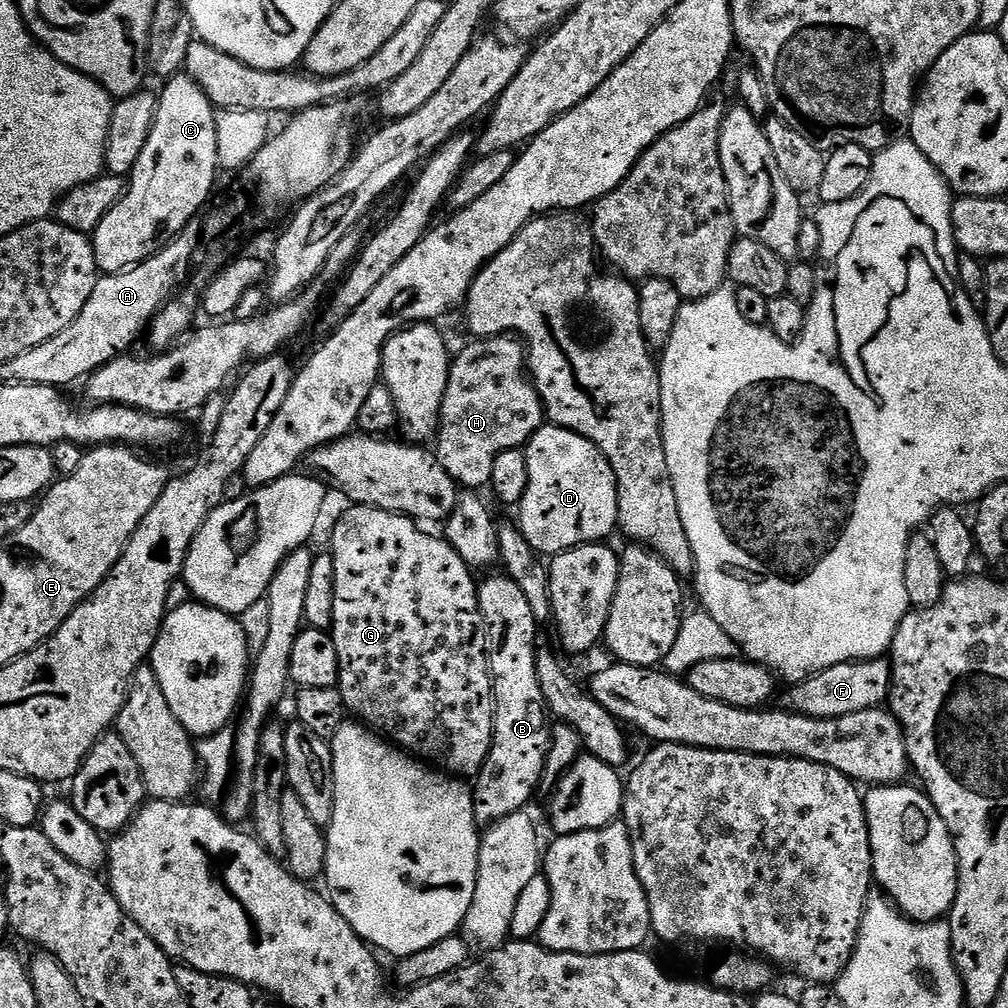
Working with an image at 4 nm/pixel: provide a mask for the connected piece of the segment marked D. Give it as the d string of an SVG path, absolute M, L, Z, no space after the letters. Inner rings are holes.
M548 422L530 437L524 457L528 467L528 485L518 506L518 527L537 554L559 554L567 552L569 548L578 548L581 544L604 542L609 539L607 536L612 531L617 531L620 519L614 470L608 459L598 450L598 446L594 446L594 442L568 428L559 428L558 425Z

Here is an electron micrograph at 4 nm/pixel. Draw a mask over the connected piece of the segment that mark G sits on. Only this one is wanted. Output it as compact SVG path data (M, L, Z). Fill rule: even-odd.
M367 506L349 507L349 512L340 516L340 521L332 528L332 549L334 562L334 622L331 634L338 650L340 663L340 683L338 685L345 709L352 712L357 721L387 738L393 745L407 750L413 757L431 762L437 769L460 778L472 778L479 773L481 766L492 749L492 731L496 725L496 706L492 699L492 669L488 667L488 626L480 609L478 580L473 569L450 546L443 535L423 532L421 525L410 516L400 516L397 512L387 512L381 508Z

